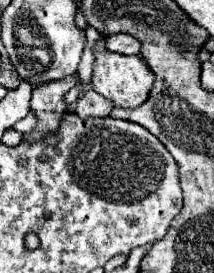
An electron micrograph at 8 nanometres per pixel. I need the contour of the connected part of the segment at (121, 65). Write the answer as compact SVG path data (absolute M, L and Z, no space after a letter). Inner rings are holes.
M103 38L95 46L95 70L93 70L93 90L113 102L117 108L137 108L141 106L153 88L153 76L147 64L139 56L119 56L115 52L103 50Z

